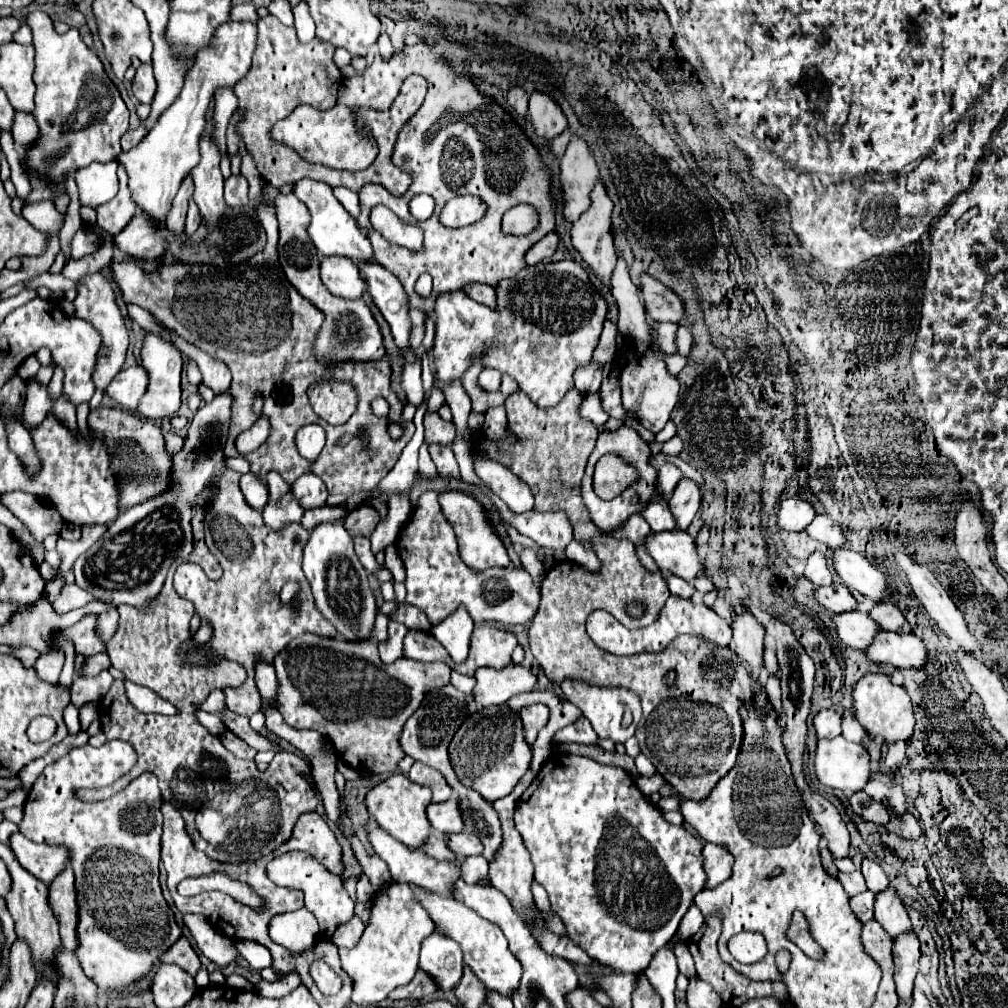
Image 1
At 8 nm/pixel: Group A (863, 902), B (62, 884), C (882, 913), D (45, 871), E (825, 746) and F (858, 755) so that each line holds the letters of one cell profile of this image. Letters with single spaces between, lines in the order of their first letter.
A
B
C
D
E F

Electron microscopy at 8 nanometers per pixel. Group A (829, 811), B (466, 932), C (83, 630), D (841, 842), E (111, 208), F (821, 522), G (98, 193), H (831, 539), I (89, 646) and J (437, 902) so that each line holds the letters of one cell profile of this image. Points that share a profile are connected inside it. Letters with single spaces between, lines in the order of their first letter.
A D
B J
C I
E
F H
G

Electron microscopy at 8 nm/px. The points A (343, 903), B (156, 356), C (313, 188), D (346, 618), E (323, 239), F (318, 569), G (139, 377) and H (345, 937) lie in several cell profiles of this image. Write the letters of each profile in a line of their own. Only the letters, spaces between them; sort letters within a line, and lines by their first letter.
A
B
C E
D F
G
H

